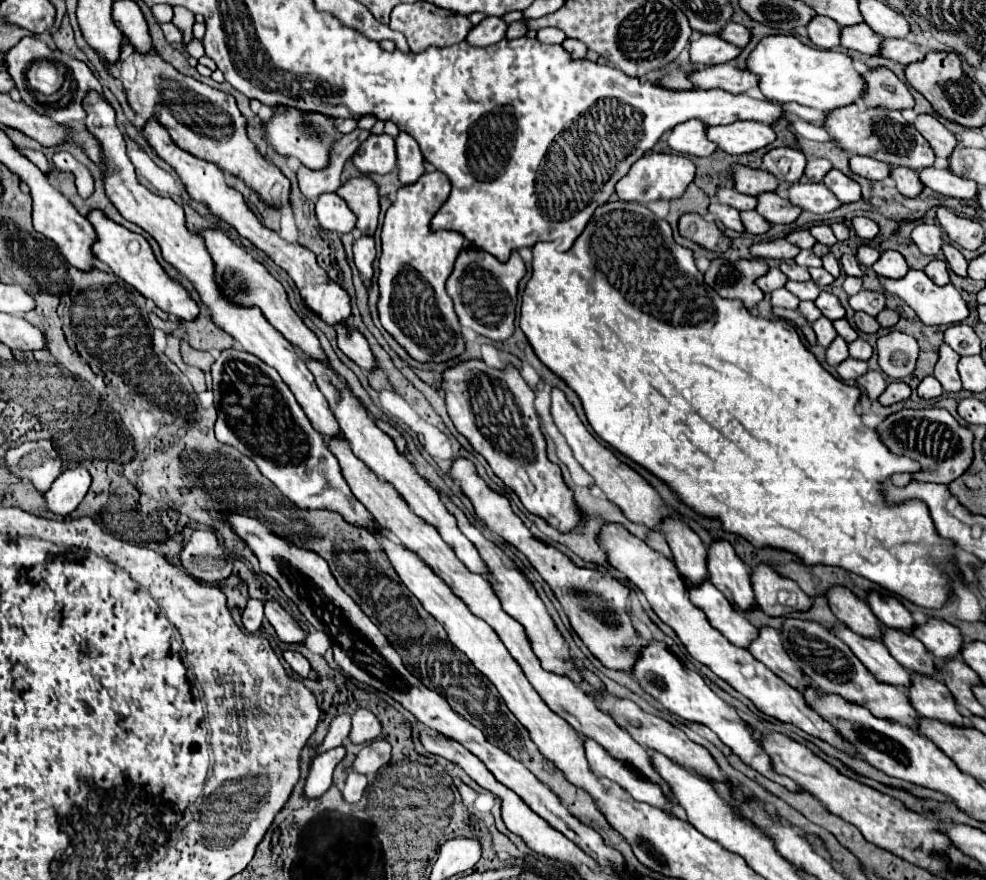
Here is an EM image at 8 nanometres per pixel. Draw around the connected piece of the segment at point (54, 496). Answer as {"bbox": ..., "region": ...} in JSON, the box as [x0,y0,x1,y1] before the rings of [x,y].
{"bbox":[44,467,92,517],"region":[[[84,467],[62,473],[62,477],[54,481],[54,487],[50,487],[44,493],[48,509],[62,517],[70,515],[80,505],[84,495],[88,493],[90,483],[92,483],[92,477]]]}

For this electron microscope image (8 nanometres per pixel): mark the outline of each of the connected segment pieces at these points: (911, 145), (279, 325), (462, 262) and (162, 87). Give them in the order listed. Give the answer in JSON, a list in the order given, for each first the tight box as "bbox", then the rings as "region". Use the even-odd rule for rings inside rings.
[{"bbox":[826,105,934,173],"region":[[[848,105],[842,109],[836,109],[828,115],[826,131],[840,141],[840,145],[846,151],[852,151],[856,155],[866,155],[880,159],[892,167],[906,165],[916,169],[918,173],[934,163],[934,151],[926,143],[926,139],[916,133],[912,125],[904,121],[904,117],[898,111],[888,109],[860,109],[858,105]]]},{"bbox":[198,229,328,363],"region":[[[202,229],[198,231],[198,235],[204,239],[206,249],[214,261],[214,281],[216,285],[222,289],[222,295],[228,297],[234,305],[240,307],[258,307],[264,317],[294,345],[298,347],[308,359],[314,361],[322,361],[326,363],[328,357],[320,347],[320,341],[316,337],[316,333],[312,333],[304,321],[300,319],[300,315],[290,307],[290,301],[286,297],[284,287],[268,273],[268,269],[258,263],[252,255],[248,255],[242,247],[238,247],[222,229]]]},{"bbox":[446,249,526,341],"region":[[[464,249],[458,255],[458,261],[454,265],[454,271],[446,283],[448,295],[454,301],[454,309],[458,313],[458,319],[464,327],[470,327],[474,333],[488,337],[492,341],[504,341],[514,333],[514,319],[516,319],[516,303],[518,303],[518,283],[520,279],[526,275],[526,267],[520,259],[518,253],[510,255],[510,261],[500,263],[496,261],[496,257],[490,257],[490,253],[482,253],[480,249]]]},{"bbox":[104,37,290,207],"region":[[[122,37],[120,59],[116,63],[104,63],[108,73],[122,81],[128,105],[144,119],[156,119],[168,129],[172,141],[184,151],[218,165],[224,171],[238,175],[248,187],[256,189],[264,203],[280,207],[288,203],[290,181],[282,171],[268,163],[246,135],[246,117],[238,111],[236,99],[228,93],[212,89],[188,75],[178,73],[156,53],[138,53],[126,37]]]}]

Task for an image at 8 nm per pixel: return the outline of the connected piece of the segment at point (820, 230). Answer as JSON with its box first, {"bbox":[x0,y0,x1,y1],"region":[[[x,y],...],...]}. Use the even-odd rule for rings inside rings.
{"bbox":[810,225,838,247],"region":[[[814,225],[814,227],[810,227],[810,233],[816,237],[818,243],[824,243],[824,245],[830,245],[830,247],[838,241],[828,225]]]}

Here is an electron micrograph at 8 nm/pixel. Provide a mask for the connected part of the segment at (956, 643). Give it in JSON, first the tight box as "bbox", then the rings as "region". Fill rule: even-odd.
{"bbox":[912,619,962,661],"region":[[[930,619],[928,625],[916,627],[912,635],[916,635],[936,659],[950,661],[950,659],[956,659],[962,651],[960,629],[948,621]]]}

